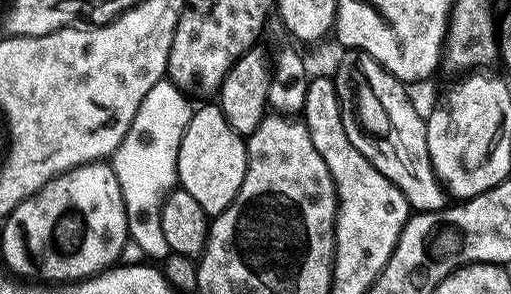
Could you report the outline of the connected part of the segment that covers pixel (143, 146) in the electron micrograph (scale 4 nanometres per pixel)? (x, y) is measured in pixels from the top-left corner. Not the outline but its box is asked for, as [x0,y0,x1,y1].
[111,78,194,259]

